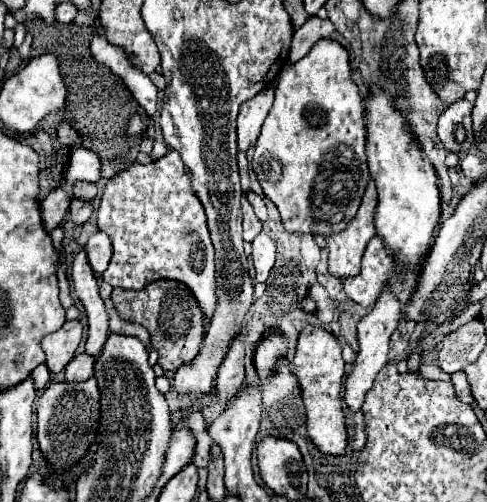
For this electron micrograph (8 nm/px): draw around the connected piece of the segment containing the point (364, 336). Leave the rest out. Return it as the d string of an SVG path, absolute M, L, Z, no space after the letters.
M385 287L383 295L377 299L377 303L371 307L371 311L359 321L359 327L357 327L357 331L359 331L359 353L357 353L357 359L353 363L351 373L345 379L345 395L343 395L343 401L345 401L347 409L351 409L351 411L359 411L361 409L363 399L365 399L367 391L373 387L373 381L375 381L377 373L389 361L387 359L387 353L389 353L389 337L397 329L399 319L403 319L401 305L395 299L395 295L391 293L391 289Z

